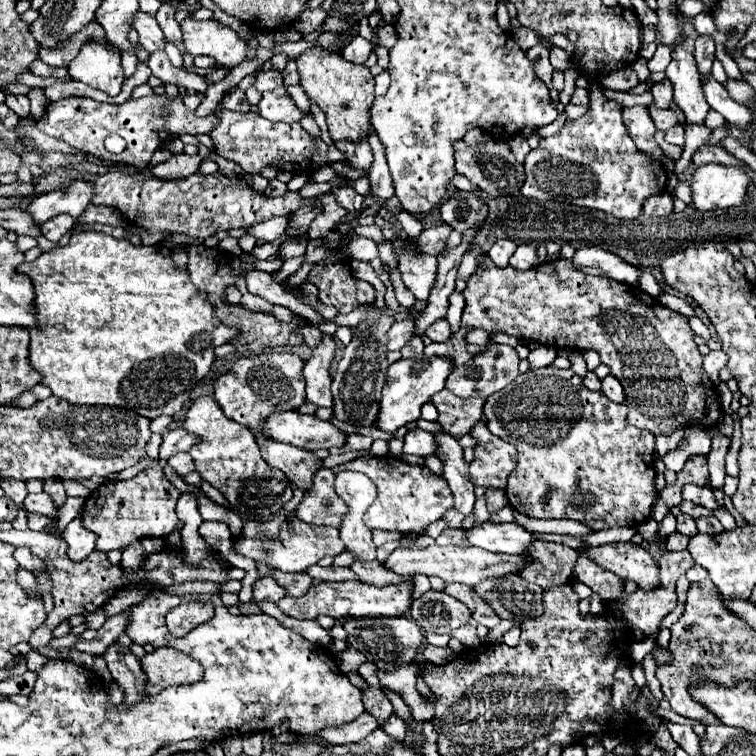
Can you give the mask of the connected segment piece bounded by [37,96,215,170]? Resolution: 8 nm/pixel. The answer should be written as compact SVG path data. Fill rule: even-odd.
M149 96L139 100L127 100L123 104L103 104L95 102L91 98L63 98L57 102L51 102L45 110L45 114L37 120L37 128L45 134L59 138L67 142L69 146L95 154L97 158L123 162L123 164L135 164L139 170L145 168L153 156L153 152L171 136L177 136L181 132L185 134L207 134L211 130L211 124L215 124L215 116L209 114L205 118L195 118L193 110L185 108L181 96L171 100L167 96ZM173 118L173 124L171 120ZM107 134L119 134L125 138L127 148L123 156L113 156L105 150L103 140Z

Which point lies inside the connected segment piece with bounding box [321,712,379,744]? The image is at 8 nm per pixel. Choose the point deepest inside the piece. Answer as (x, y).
(361, 728)

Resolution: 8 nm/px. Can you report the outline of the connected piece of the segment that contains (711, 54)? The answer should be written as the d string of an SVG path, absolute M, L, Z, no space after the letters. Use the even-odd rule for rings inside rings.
M699 36L699 40L695 42L695 60L697 60L697 70L703 82L705 76L711 74L711 64L715 60L715 44L711 36Z

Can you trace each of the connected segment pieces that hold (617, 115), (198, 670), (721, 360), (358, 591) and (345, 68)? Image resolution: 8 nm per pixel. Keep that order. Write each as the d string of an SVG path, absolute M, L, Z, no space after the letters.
M599 81L592 85L587 114L583 114L577 120L567 120L565 126L557 134L541 138L539 146L527 154L525 158L527 178L521 188L521 194L529 200L555 200L555 202L579 204L585 208L603 210L607 214L613 214L619 220L631 220L643 212L643 202L649 196L659 194L667 188L667 174L661 162L651 160L645 152L637 150L635 142L627 134L627 128L621 120L621 106L617 106L611 100L605 100L599 89Z
M155 648L147 652L139 662L147 676L147 696L159 694L163 688L173 684L195 684L203 678L201 664L175 648Z
M717 350L717 352L709 352L705 358L703 358L703 370L707 372L709 380L717 386L719 384L719 370L727 364L727 354L723 350Z
M321 582L317 586L311 586L305 596L301 598L285 598L281 600L281 610L289 616L295 618L305 618L305 620L317 620L319 614L327 614L339 622L347 618L365 618L365 616L401 616L409 610L411 604L411 586L401 584L401 586L369 586L361 582Z
M313 46L297 58L297 68L301 88L327 116L327 126L333 142L343 138L357 140L359 136L369 136L369 108L375 100L375 78L365 64L349 62L339 52L329 52L321 46Z

